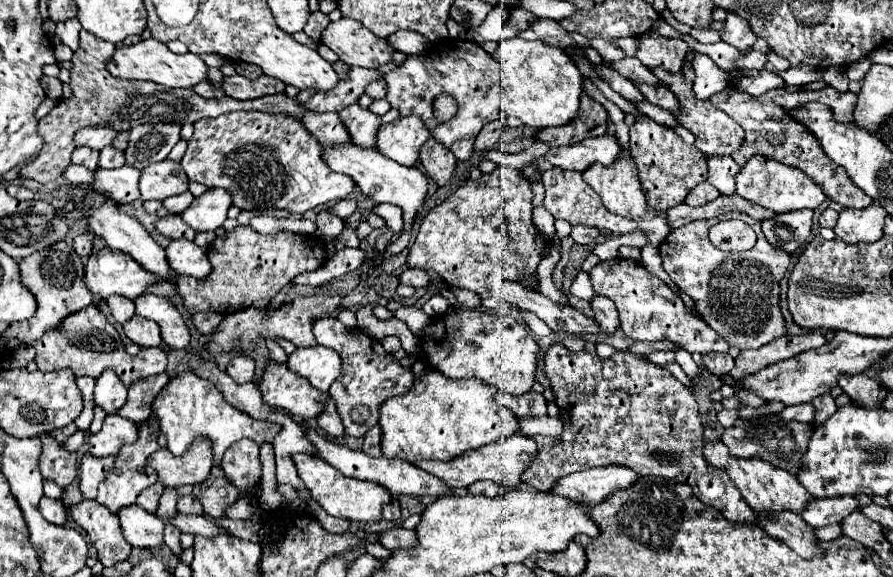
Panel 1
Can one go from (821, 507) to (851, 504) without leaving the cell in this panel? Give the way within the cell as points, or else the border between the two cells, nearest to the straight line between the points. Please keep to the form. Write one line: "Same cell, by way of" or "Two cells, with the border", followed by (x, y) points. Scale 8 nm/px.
Same cell, by way of (836, 502)

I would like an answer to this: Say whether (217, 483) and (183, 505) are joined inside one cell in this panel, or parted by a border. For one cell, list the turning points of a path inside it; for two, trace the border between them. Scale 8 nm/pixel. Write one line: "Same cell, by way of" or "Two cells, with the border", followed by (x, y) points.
Two cells, with the border (192, 494), (196, 498), (198, 498), (198, 500), (201, 500), (203, 512)

